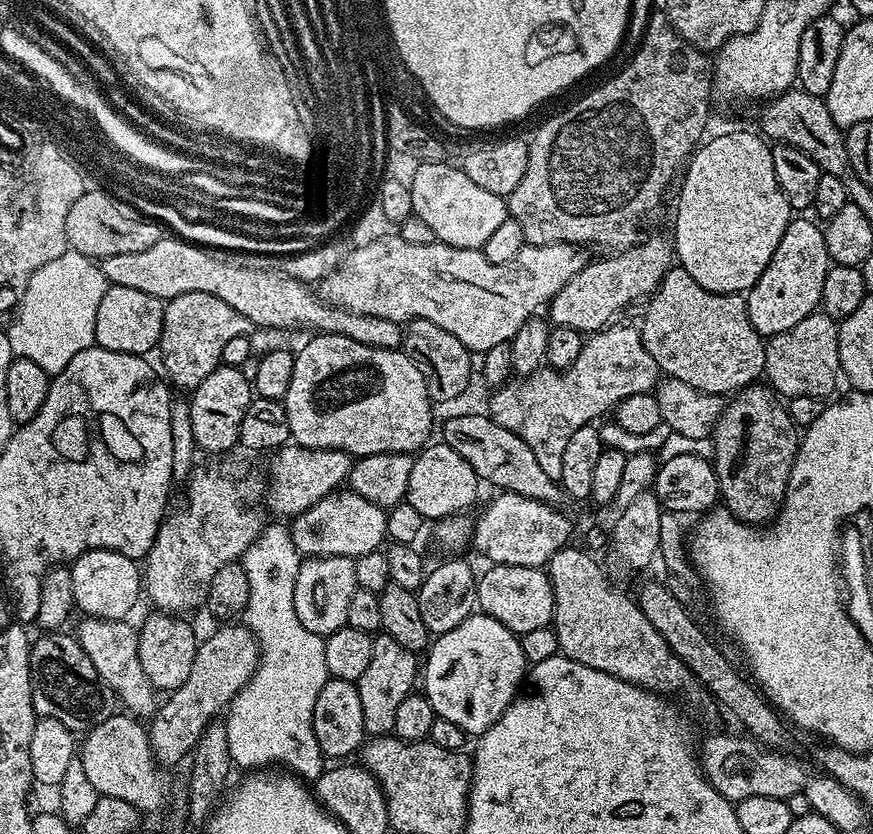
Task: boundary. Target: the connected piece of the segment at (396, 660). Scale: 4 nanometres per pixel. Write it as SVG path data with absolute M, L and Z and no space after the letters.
M383 634L377 635L372 641L370 666L366 666L366 674L362 674L362 678L356 684L358 694L362 698L364 730L369 737L386 736L392 732L398 706L402 703L402 698L413 695L412 683L415 680L417 683L417 653L398 646L398 642L394 642L394 638Z

